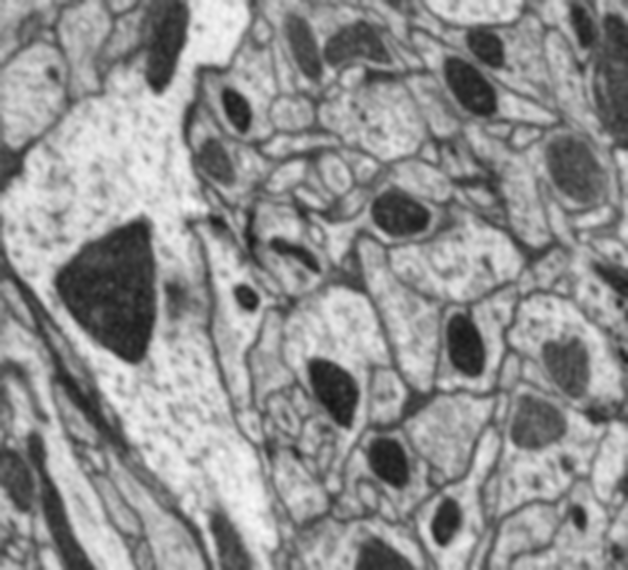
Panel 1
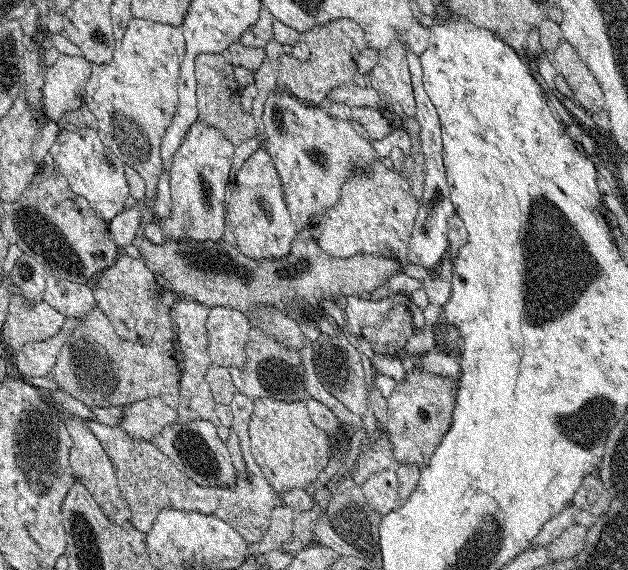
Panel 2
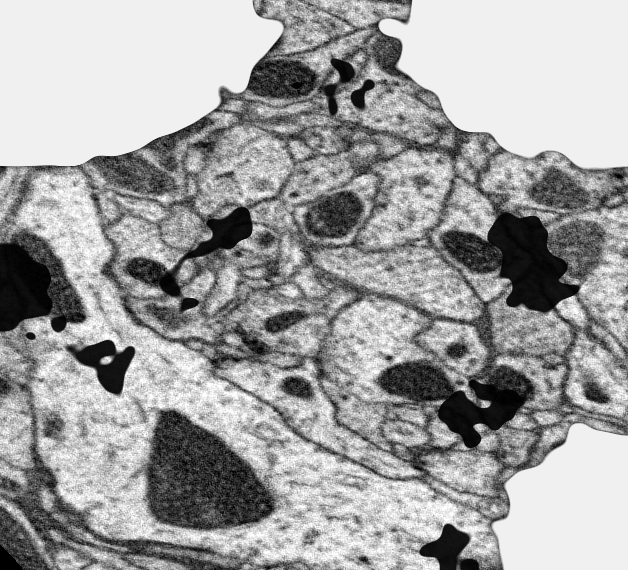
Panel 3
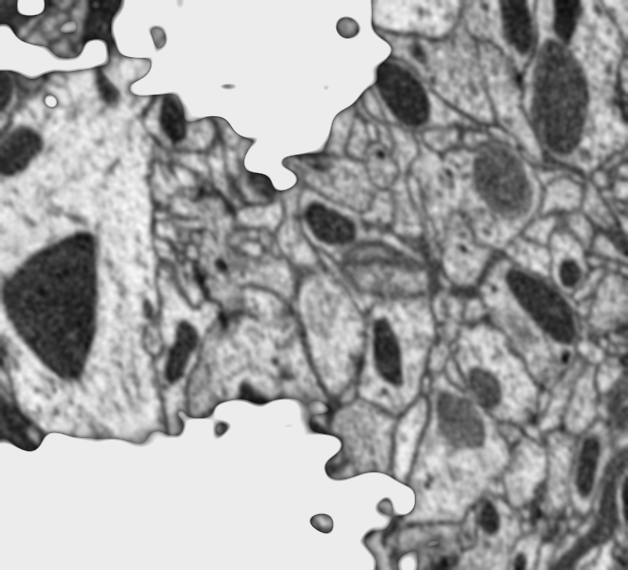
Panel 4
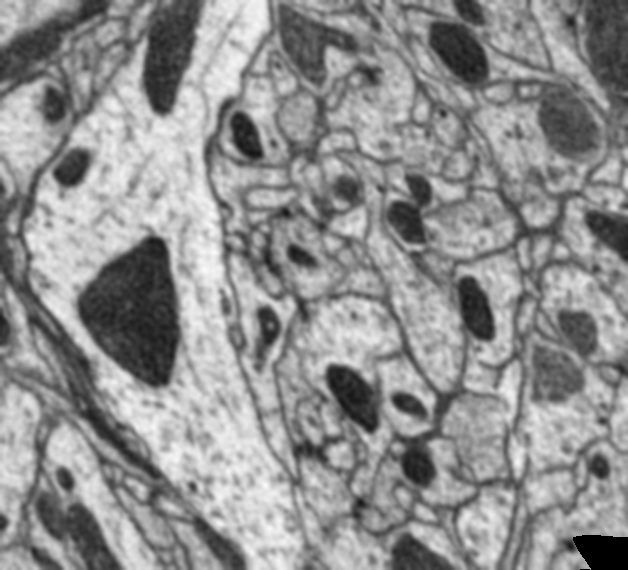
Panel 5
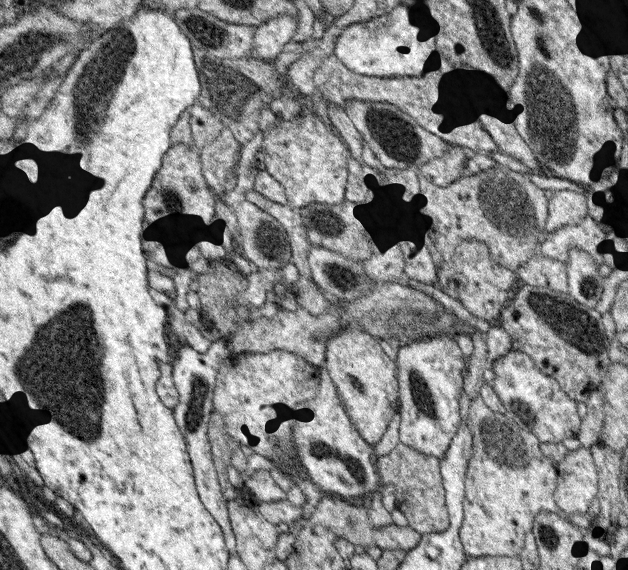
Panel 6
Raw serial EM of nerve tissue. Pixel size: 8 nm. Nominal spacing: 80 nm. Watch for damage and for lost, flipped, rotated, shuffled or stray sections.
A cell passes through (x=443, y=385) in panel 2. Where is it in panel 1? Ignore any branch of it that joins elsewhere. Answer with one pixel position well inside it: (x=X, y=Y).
(x=241, y=98)

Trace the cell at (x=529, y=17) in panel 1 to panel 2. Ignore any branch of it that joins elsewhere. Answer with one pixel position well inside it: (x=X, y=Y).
(x=150, y=482)

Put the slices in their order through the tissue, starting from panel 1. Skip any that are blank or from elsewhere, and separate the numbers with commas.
1, 3, 5, 4, 6, 2

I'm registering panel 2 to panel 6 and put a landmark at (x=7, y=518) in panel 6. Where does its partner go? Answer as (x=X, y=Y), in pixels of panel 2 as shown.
(x=627, y=126)

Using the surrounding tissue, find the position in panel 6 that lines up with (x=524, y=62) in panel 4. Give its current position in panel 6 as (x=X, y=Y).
(x=514, y=87)

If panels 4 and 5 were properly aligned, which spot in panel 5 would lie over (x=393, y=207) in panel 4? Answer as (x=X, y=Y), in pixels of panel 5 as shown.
(x=459, y=162)

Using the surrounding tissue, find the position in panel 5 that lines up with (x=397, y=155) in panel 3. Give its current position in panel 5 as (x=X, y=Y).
(x=494, y=192)

